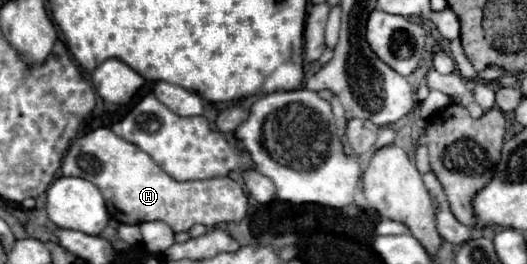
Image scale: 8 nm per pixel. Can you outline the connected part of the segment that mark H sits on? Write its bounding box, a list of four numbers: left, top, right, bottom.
[61,127,249,233]

